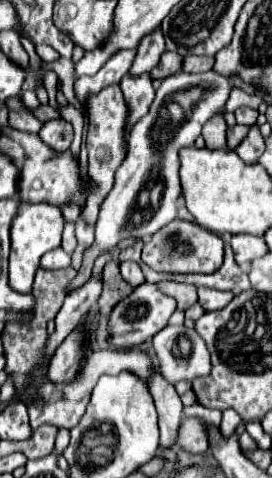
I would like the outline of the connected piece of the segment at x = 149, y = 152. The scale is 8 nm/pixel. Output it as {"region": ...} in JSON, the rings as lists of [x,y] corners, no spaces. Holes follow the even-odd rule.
{"region":[[[208,70],[202,74],[178,72],[178,74],[172,74],[170,78],[162,80],[162,86],[156,90],[156,98],[150,106],[150,112],[146,116],[142,116],[130,130],[128,154],[116,172],[116,182],[114,182],[112,190],[108,192],[108,196],[104,198],[104,202],[100,206],[96,240],[84,252],[82,268],[78,270],[78,276],[74,278],[74,282],[70,284],[70,290],[82,286],[90,278],[96,258],[102,252],[112,250],[122,238],[140,238],[146,242],[146,238],[150,238],[164,224],[168,224],[176,218],[176,200],[180,196],[180,178],[178,178],[180,150],[192,146],[194,140],[200,136],[204,122],[210,120],[214,114],[218,114],[224,108],[230,90],[232,90],[232,82],[228,78],[216,74],[214,70]],[[194,86],[202,88],[202,98],[190,110],[184,110],[180,104],[174,102],[174,96],[178,92],[186,92]],[[152,188],[162,190],[158,208],[152,212],[150,220],[144,220],[142,224],[136,226],[136,224],[132,224],[132,214],[138,210],[138,196],[140,196],[140,192],[152,190]]]}

